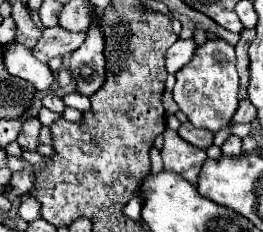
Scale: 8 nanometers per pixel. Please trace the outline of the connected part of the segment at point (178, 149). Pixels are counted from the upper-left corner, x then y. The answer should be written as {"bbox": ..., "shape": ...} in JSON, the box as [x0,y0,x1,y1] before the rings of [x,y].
{"bbox":[162,128,206,184],"shape":[[[166,128],[162,136],[164,136],[164,148],[162,148],[164,170],[176,172],[190,184],[196,184],[198,174],[206,162],[206,152],[190,146],[170,128]]]}

